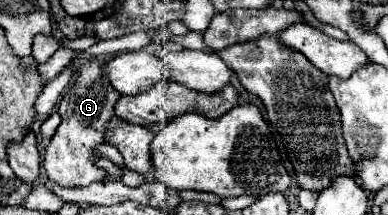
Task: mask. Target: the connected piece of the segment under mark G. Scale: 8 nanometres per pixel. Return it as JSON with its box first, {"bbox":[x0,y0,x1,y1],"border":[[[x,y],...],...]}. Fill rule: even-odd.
{"bbox":[44,63,118,187],"border":[[[98,63],[98,69],[90,69],[90,65],[82,67],[82,73],[78,75],[74,87],[62,97],[58,105],[58,113],[62,117],[62,123],[58,131],[54,133],[50,145],[44,149],[44,173],[46,177],[62,187],[86,187],[90,183],[100,183],[106,175],[100,167],[96,167],[96,145],[104,143],[106,135],[106,123],[114,117],[114,103],[118,101],[118,91],[106,81],[102,75],[102,67]]]}

